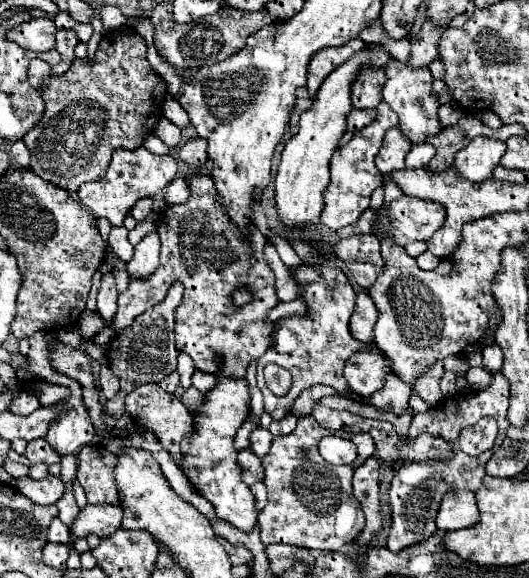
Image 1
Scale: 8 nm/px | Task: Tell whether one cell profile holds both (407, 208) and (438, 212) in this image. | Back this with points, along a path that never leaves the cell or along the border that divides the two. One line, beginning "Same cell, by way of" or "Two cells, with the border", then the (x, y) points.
Same cell, by way of (421, 216)

